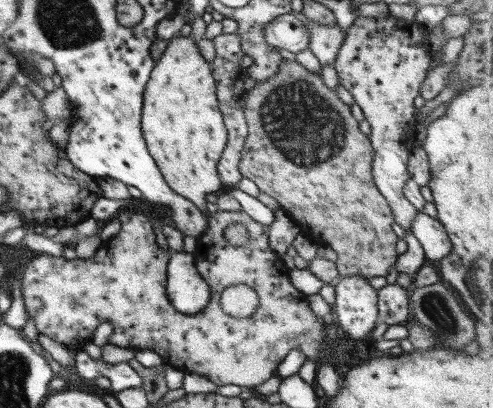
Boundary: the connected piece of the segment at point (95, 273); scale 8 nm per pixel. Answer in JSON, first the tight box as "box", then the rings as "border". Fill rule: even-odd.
{"box":[22,210,329,388],"border":[[[120,210],[117,218],[121,223],[121,229],[116,234],[116,236],[111,237],[108,241],[105,241],[101,244],[100,253],[93,255],[91,259],[65,259],[65,257],[55,257],[48,254],[42,254],[40,257],[33,260],[28,265],[28,270],[25,270],[23,278],[22,278],[22,295],[25,302],[25,308],[28,312],[28,316],[32,316],[33,320],[35,320],[36,328],[42,337],[50,340],[57,340],[57,342],[61,342],[61,344],[73,346],[73,348],[77,348],[79,344],[89,343],[93,339],[93,334],[95,334],[95,330],[97,330],[97,326],[99,324],[103,324],[103,322],[111,322],[113,324],[113,335],[109,336],[109,343],[114,344],[115,346],[126,348],[126,349],[151,349],[159,355],[163,359],[163,362],[167,365],[171,365],[175,367],[177,370],[180,370],[184,374],[186,373],[195,373],[204,377],[207,377],[211,382],[214,382],[217,386],[223,386],[224,384],[236,384],[237,386],[249,387],[253,388],[257,385],[261,385],[261,383],[267,381],[269,377],[273,377],[275,371],[277,370],[277,365],[281,363],[281,361],[291,352],[291,350],[297,350],[297,348],[301,348],[301,352],[305,354],[307,360],[313,360],[313,362],[318,364],[318,361],[325,356],[325,354],[329,355],[329,346],[328,349],[325,349],[325,340],[327,340],[327,329],[325,329],[325,322],[320,317],[315,315],[315,312],[311,309],[309,305],[309,300],[307,299],[307,295],[303,294],[301,291],[297,290],[290,281],[290,269],[284,266],[282,262],[281,256],[277,254],[277,252],[271,249],[271,245],[269,245],[268,235],[263,230],[263,225],[255,220],[252,220],[247,212],[243,212],[243,210],[237,210],[237,212],[227,212],[227,211],[219,211],[213,213],[209,216],[210,220],[208,221],[207,230],[205,230],[204,234],[198,238],[198,249],[194,254],[195,257],[195,268],[197,268],[197,272],[201,275],[201,278],[205,280],[207,284],[209,284],[209,290],[211,290],[211,297],[209,297],[209,303],[207,303],[207,307],[203,308],[199,312],[195,314],[185,314],[179,312],[168,299],[167,293],[167,284],[168,284],[168,264],[169,264],[169,256],[171,256],[170,249],[163,249],[159,247],[157,243],[157,236],[155,235],[155,231],[152,226],[152,218],[149,214],[139,214],[139,212],[130,213],[128,210]],[[239,224],[247,228],[247,241],[245,243],[241,243],[241,245],[231,245],[225,237],[223,237],[223,232],[225,232],[225,228],[231,227],[232,225]],[[235,284],[246,284],[249,285],[253,290],[256,290],[257,296],[259,297],[259,304],[257,305],[256,311],[247,318],[235,318],[234,316],[229,316],[229,314],[225,314],[223,312],[223,308],[221,308],[221,292],[225,290],[225,288],[235,285]]]}

